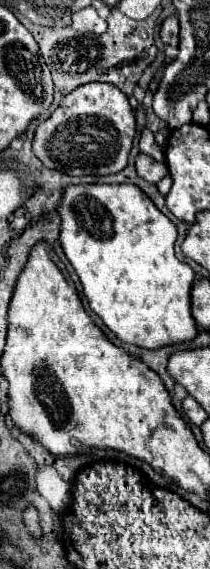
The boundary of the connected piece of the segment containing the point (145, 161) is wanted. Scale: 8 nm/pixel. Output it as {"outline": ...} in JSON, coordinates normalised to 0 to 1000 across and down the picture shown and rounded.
{"outline":[[[667,269],[648,276],[648,301],[676,315],[695,315],[714,322],[752,322],[800,304],[800,293],[790,293],[790,286],[762,286],[762,283]]]}

